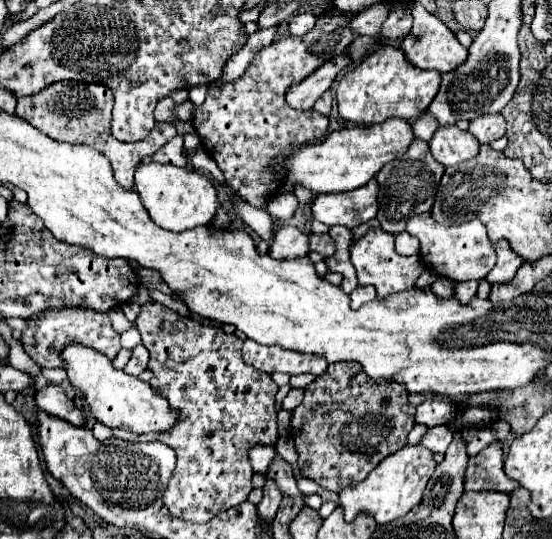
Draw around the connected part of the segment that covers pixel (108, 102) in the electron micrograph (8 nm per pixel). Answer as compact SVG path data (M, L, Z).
M62 81L56 85L48 85L38 95L22 97L18 99L16 115L34 125L40 133L46 137L58 141L58 143L74 143L74 145L90 145L102 155L108 157L114 169L114 177L120 187L132 189L134 187L134 171L140 165L142 157L154 155L162 145L166 145L172 137L176 137L176 127L170 123L156 123L154 131L140 143L122 143L118 141L112 131L112 107L114 107L114 95L106 85L98 83L78 83L78 81Z

